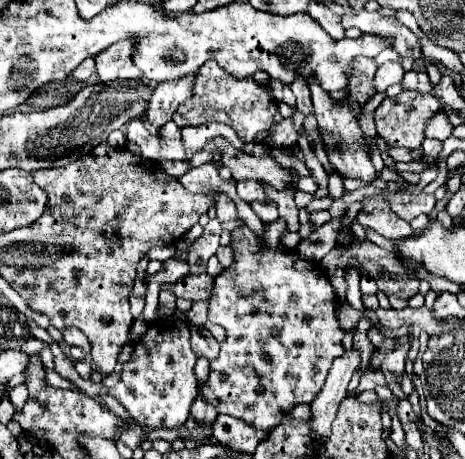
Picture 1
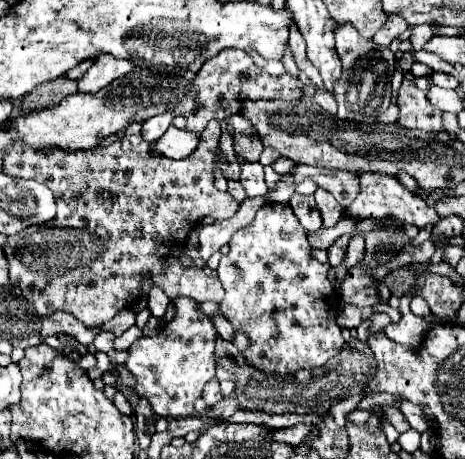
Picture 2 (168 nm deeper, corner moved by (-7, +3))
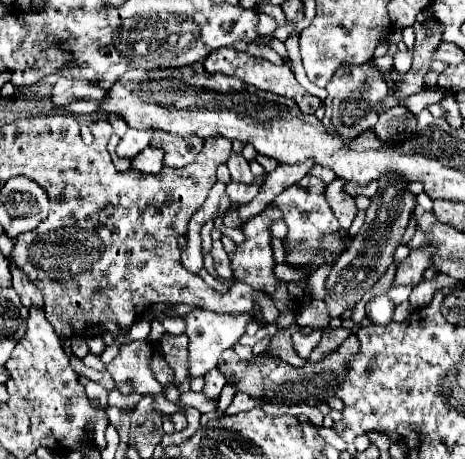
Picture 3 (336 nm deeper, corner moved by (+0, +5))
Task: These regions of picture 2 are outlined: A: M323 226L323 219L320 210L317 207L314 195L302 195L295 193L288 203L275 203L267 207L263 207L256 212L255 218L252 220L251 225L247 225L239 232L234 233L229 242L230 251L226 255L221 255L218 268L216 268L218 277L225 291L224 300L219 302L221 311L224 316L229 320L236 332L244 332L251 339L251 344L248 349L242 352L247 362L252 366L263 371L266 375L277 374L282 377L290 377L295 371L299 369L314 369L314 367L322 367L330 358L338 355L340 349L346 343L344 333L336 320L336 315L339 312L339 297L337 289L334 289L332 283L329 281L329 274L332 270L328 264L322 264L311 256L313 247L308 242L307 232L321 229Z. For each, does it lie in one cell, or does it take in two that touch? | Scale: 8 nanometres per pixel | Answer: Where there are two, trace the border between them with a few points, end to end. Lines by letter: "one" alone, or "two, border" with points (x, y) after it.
A: two, border (288, 203), (296, 220), (307, 231)

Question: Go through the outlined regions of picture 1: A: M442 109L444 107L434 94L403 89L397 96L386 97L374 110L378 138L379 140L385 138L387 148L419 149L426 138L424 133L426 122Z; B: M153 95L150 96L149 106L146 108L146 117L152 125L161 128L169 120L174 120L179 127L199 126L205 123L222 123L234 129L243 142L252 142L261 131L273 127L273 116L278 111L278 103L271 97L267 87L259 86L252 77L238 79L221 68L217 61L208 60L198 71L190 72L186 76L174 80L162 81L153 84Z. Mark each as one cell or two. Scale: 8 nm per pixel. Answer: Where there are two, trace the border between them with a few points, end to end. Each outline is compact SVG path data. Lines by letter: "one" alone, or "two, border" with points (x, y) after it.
A: one
B: two, border (198, 71), (193, 85), (193, 95), (173, 112), (172, 118)

